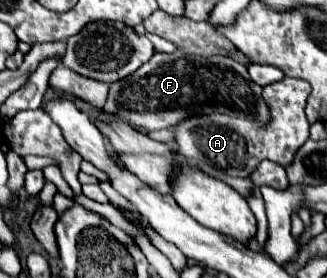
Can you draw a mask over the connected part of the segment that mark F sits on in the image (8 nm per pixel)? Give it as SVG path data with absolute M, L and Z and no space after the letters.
M156 53L142 69L112 83L104 111L122 117L138 129L172 129L196 115L236 115L258 125L270 123L270 107L262 97L262 87L254 83L244 65L230 57L198 57L176 53Z

